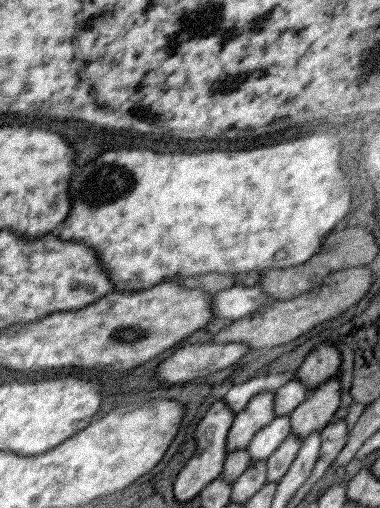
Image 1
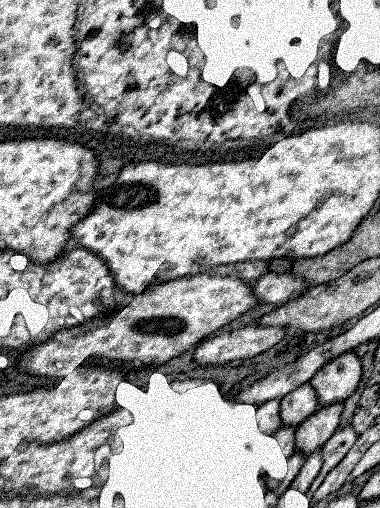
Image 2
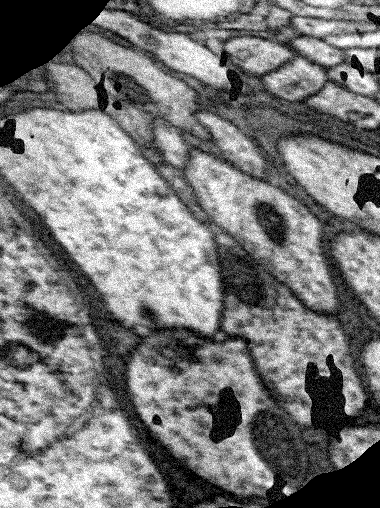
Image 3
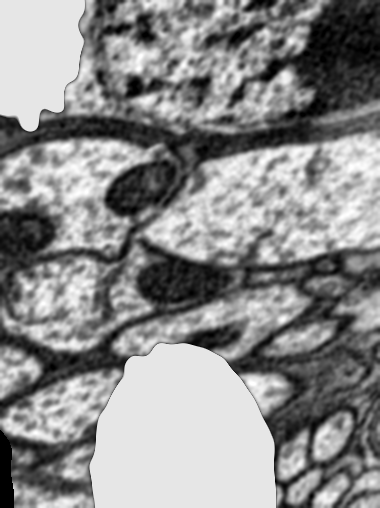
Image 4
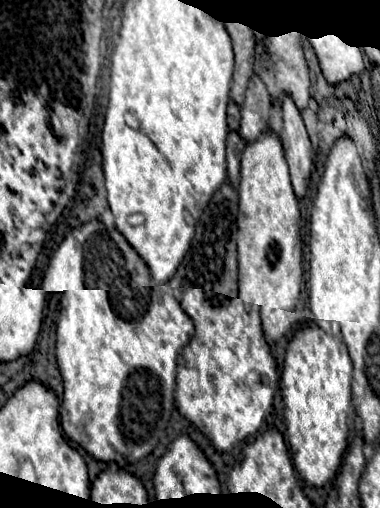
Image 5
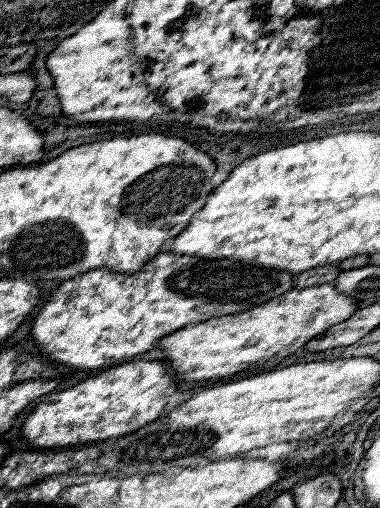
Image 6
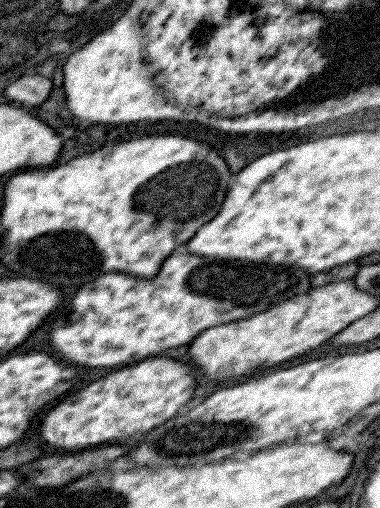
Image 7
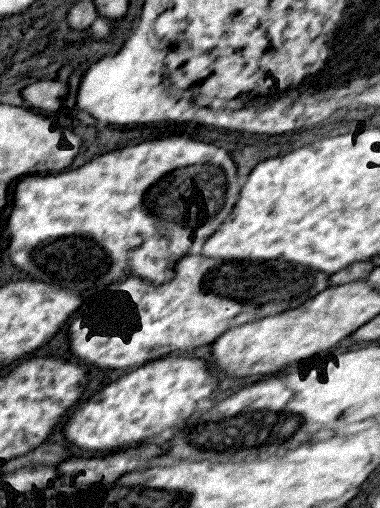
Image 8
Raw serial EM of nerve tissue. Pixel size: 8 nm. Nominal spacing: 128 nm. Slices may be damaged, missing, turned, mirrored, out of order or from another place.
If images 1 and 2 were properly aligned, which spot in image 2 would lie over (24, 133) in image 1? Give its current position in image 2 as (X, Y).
(15, 143)

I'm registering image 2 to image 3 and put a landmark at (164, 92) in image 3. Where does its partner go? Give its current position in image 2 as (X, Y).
(352, 303)

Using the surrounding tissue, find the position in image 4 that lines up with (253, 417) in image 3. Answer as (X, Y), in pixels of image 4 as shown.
(26, 223)

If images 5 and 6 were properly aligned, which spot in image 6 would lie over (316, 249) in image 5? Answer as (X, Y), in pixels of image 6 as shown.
(234, 384)

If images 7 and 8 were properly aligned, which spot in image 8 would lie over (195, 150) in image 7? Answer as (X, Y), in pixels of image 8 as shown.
(195, 150)

